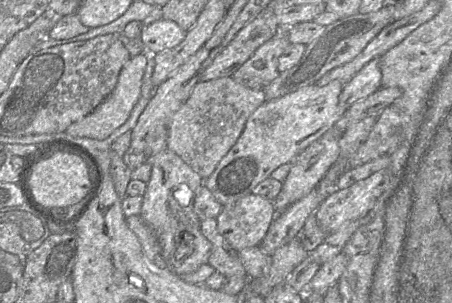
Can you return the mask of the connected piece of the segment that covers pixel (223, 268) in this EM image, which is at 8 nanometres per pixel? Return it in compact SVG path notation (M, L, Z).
M206 218L201 221L201 233L211 244L211 253L208 263L224 277L248 277L239 258L238 252L219 232L217 220Z

